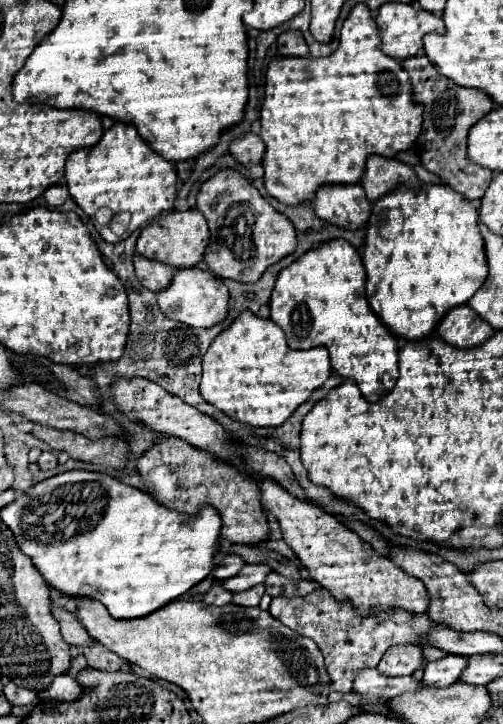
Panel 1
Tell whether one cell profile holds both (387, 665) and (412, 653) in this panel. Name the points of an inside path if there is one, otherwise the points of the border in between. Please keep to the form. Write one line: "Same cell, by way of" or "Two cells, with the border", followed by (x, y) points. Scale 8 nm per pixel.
Same cell, by way of (409, 669)

